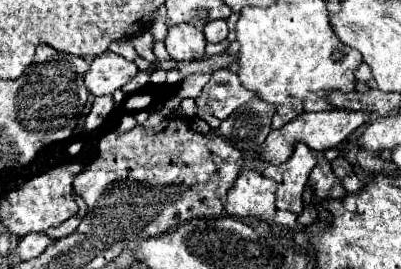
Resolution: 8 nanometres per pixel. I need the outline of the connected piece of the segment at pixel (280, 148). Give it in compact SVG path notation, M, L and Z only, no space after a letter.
M342 109L320 111L320 113L302 113L298 119L290 121L288 125L270 131L270 135L266 137L264 149L260 153L260 159L266 163L272 163L272 165L282 165L294 153L296 143L306 143L314 151L326 151L326 149L342 143L354 129L358 129L362 123L370 121L370 117L372 117L372 113L344 113Z

